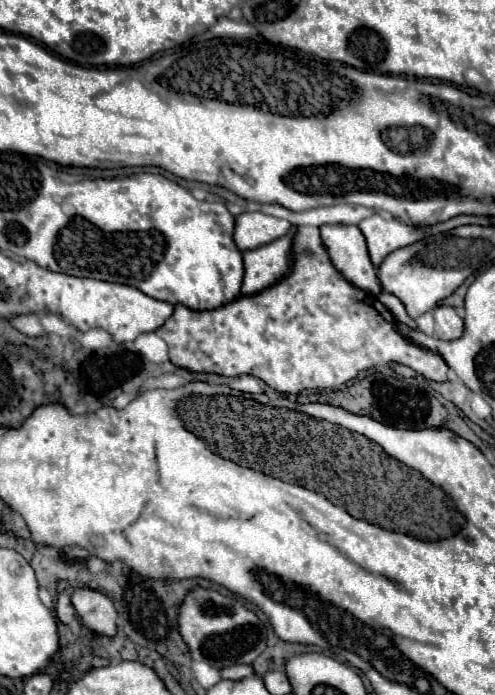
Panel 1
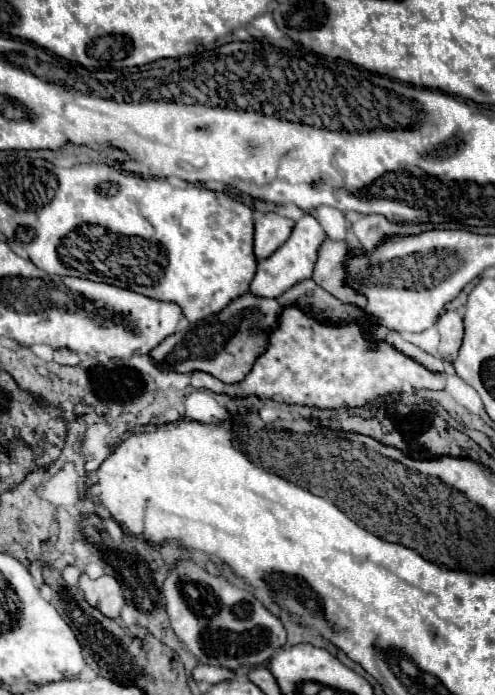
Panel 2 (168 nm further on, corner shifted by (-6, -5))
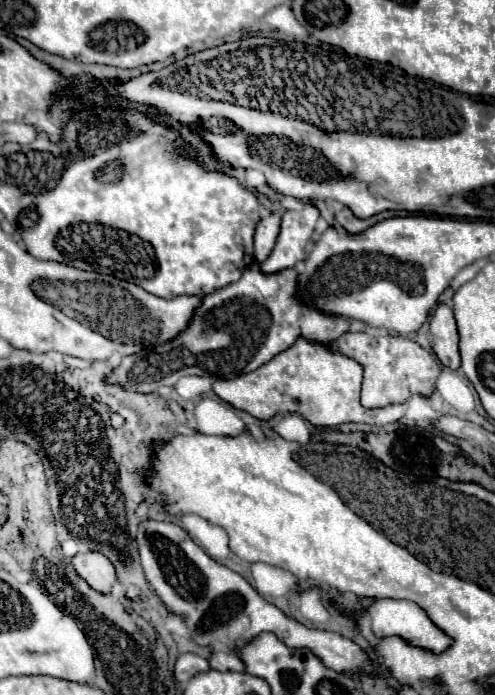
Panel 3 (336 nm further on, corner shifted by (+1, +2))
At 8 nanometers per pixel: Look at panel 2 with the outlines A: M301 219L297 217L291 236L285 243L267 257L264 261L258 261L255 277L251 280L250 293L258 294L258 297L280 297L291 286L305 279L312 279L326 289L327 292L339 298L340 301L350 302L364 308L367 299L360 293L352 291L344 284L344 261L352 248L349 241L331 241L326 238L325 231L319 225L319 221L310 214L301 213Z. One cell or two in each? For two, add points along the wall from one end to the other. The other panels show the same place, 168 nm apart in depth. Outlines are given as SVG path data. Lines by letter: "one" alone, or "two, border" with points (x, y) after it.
A: two, border (326, 238), (318, 248), (312, 277)

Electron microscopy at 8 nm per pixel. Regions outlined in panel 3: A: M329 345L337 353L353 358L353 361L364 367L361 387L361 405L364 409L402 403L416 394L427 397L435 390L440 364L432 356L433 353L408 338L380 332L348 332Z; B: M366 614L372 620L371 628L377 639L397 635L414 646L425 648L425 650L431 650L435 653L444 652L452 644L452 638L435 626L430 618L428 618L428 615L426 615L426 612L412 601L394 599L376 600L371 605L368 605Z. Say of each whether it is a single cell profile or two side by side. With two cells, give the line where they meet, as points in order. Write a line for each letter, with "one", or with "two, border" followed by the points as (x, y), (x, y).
A: one
B: one

